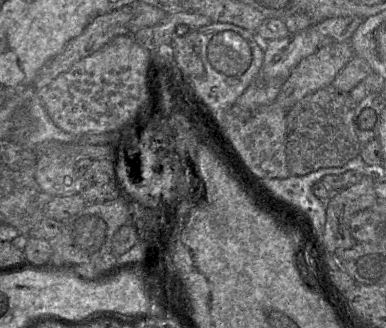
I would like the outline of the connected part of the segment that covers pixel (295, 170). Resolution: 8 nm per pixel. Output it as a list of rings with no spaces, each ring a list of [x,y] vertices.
[[[330,84],[305,96],[287,111],[286,159],[291,175],[304,176],[322,168],[342,167],[360,155],[362,145],[354,130],[357,104],[350,93],[341,92]]]

